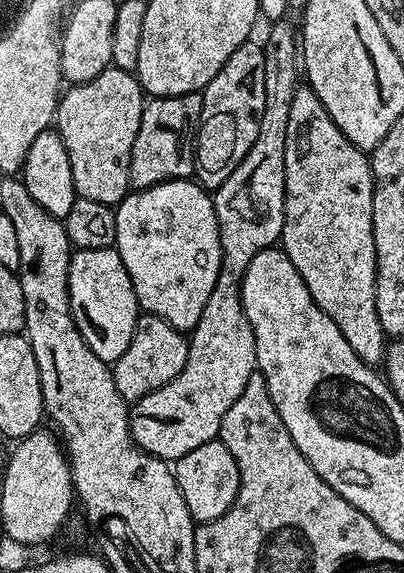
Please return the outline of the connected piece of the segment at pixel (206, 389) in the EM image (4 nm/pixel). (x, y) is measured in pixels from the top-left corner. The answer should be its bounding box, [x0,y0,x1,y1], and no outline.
[128,22,301,462]

